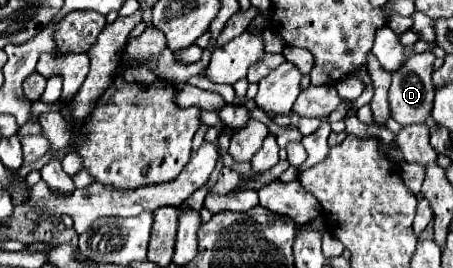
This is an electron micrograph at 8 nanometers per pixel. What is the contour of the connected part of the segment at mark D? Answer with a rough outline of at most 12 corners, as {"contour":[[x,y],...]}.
{"contour":[[433,52],[413,54],[389,88],[393,120],[423,124],[435,96]]}

